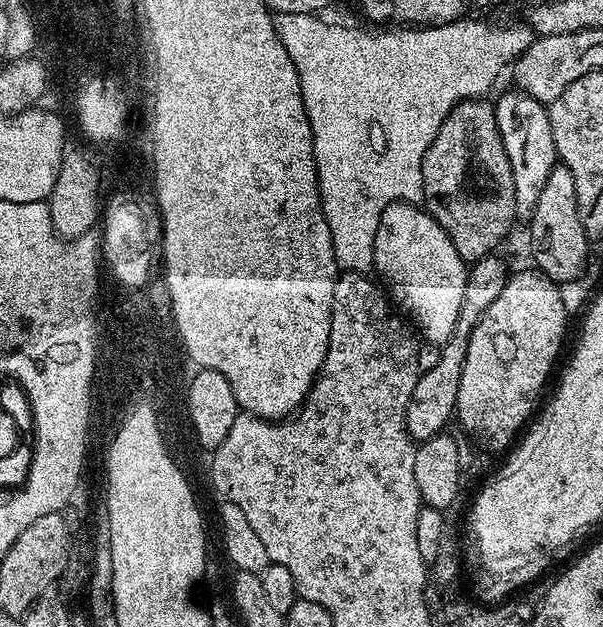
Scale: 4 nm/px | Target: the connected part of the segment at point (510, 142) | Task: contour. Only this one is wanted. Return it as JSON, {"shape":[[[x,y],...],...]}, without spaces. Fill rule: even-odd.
{"shape":[[[510,89],[499,100],[494,100],[497,129],[501,133],[501,145],[505,147],[505,157],[509,159],[509,169],[513,173],[513,201],[515,218],[530,220],[537,205],[542,186],[549,173],[557,166],[557,156],[553,145],[553,129],[549,125],[549,113],[544,104],[538,103],[524,91]]]}

